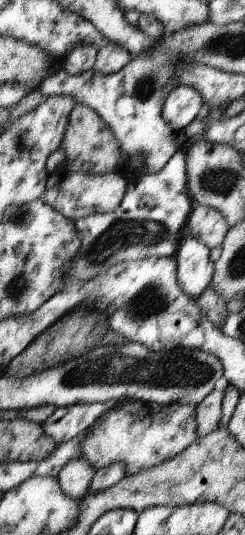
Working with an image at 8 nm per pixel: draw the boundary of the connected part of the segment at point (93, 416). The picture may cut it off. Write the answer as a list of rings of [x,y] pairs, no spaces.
[[[109,400],[99,403],[73,404],[57,408],[41,425],[46,434],[53,436],[59,443],[69,441],[81,431],[91,428],[98,418],[122,403]]]

